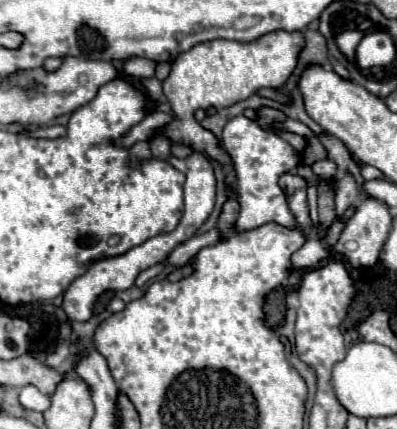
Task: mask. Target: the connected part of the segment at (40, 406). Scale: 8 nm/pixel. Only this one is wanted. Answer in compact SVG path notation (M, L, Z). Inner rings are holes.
M25 386L19 390L19 402L29 408L29 410L37 410L37 412L45 412L49 408L49 396L41 394L35 386Z

